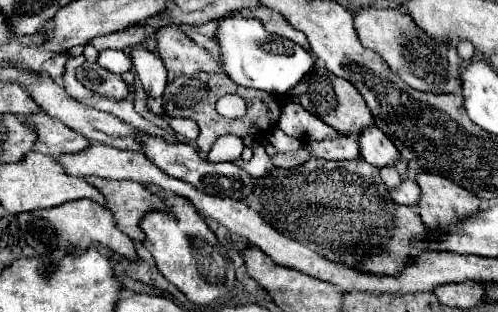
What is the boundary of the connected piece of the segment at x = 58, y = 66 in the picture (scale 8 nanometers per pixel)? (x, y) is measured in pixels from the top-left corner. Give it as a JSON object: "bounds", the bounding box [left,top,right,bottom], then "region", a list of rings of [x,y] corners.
{"bounds":[43,55,65,81],"region":[[[55,55],[53,59],[49,59],[49,61],[43,63],[43,72],[49,77],[53,77],[55,81],[61,81],[63,65],[65,65],[65,57],[63,55]]]}

